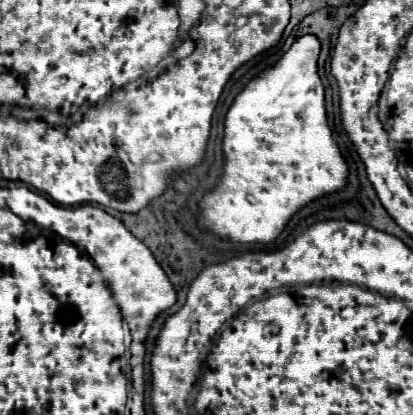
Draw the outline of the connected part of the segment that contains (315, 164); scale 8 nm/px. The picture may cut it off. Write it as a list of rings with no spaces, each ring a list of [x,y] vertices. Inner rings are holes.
[[[317,35],[299,37],[271,69],[249,81],[235,97],[225,119],[225,173],[221,183],[201,201],[199,225],[203,229],[237,243],[271,243],[301,205],[345,187],[347,165],[327,125],[325,91],[317,75],[319,51],[321,43]]]

